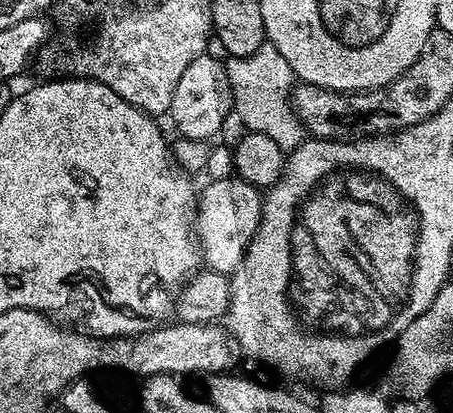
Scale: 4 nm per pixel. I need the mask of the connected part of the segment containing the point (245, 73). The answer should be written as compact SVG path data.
M266 41L256 49L256 53L227 58L225 64L228 85L230 86L232 110L240 113L243 128L247 132L255 131L264 137L272 137L272 141L276 141L276 145L280 145L280 149L284 153L295 151L307 138L308 132L298 119L298 114L294 112L292 96L296 86L296 76L292 65L288 65L288 61L284 61L280 49L276 49L276 45Z

